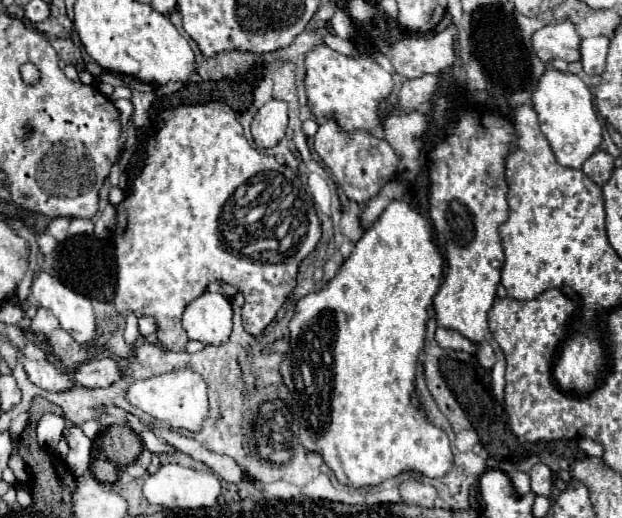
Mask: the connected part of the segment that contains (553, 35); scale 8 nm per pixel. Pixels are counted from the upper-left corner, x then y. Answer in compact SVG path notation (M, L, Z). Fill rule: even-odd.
M570 21L550 23L538 29L532 35L532 47L544 63L552 63L558 57L568 63L580 59L580 37Z

